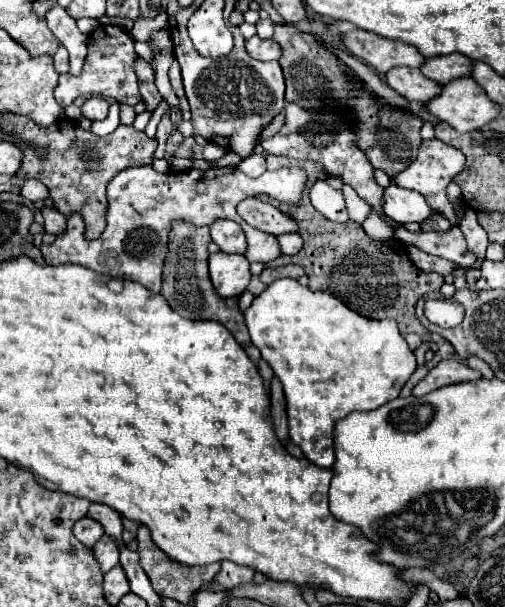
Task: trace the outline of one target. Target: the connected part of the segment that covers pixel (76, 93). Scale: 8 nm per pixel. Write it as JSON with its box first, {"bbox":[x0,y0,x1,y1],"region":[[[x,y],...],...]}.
{"bbox":[55,25,141,107],"region":[[[99,25],[91,35],[89,35],[89,55],[85,59],[83,71],[79,77],[71,77],[69,73],[59,75],[59,83],[55,87],[55,99],[61,107],[67,107],[81,95],[101,95],[101,97],[111,97],[119,103],[135,105],[141,101],[139,87],[137,87],[137,77],[133,73],[133,61],[137,53],[133,49],[133,39],[123,27],[117,25]]]}

